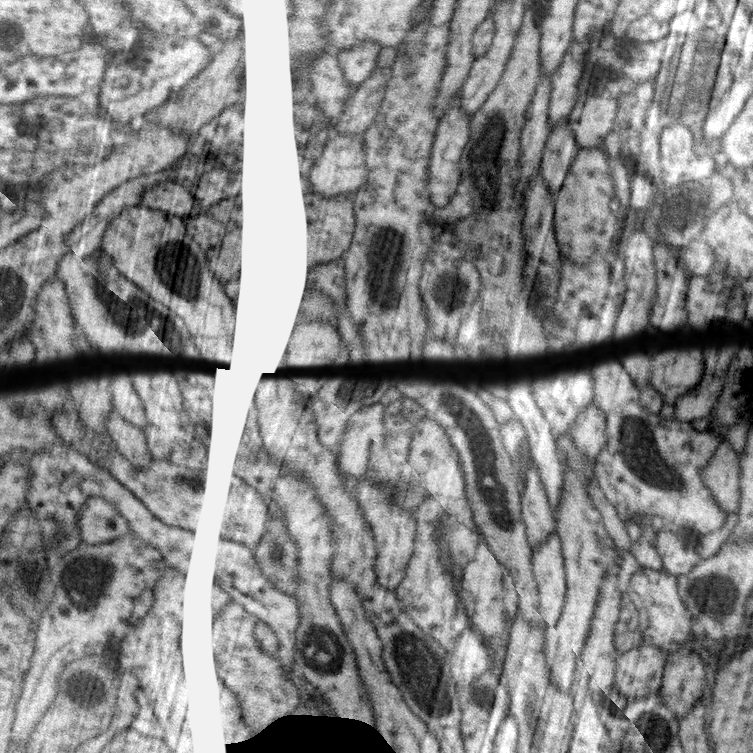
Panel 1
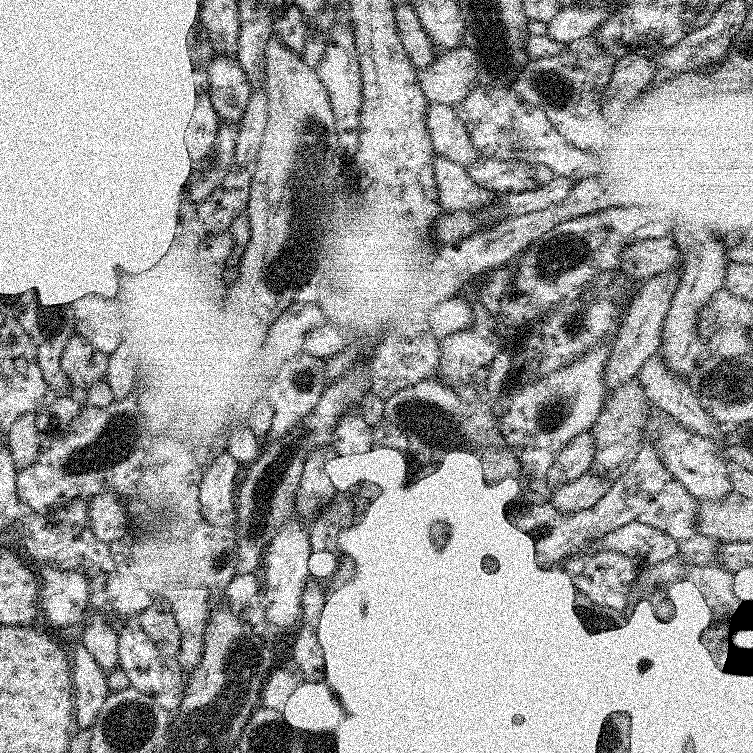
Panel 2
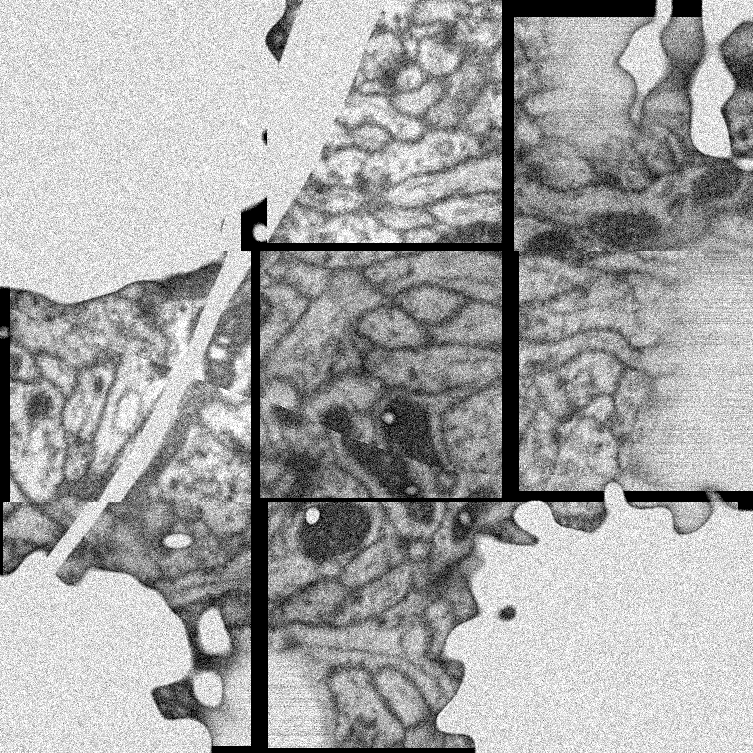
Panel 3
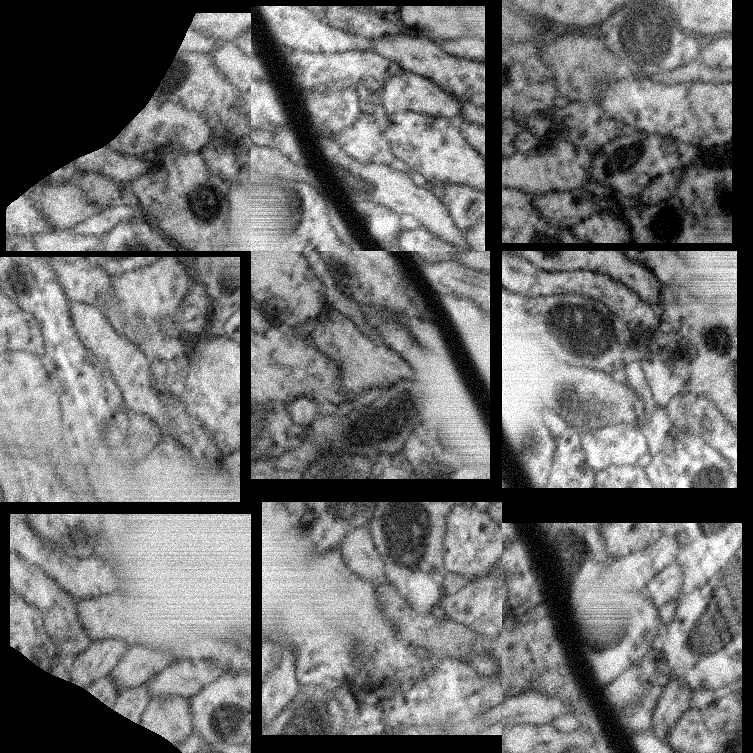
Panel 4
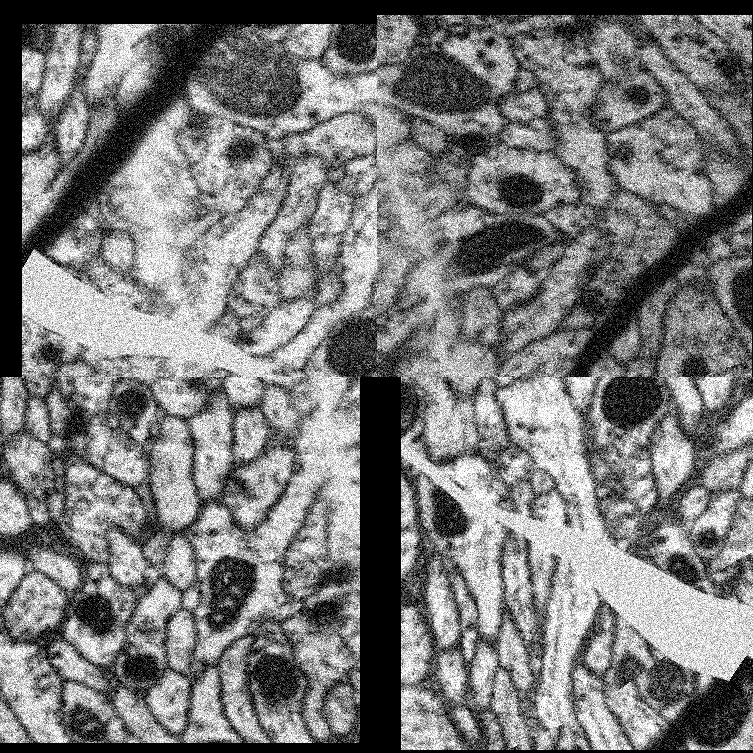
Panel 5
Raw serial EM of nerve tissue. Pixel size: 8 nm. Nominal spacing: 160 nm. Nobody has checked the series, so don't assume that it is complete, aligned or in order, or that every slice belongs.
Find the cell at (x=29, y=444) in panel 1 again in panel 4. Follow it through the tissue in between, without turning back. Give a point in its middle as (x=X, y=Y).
(x=166, y=722)

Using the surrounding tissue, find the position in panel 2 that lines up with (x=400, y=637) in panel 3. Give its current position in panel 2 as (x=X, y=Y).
(x=660, y=484)

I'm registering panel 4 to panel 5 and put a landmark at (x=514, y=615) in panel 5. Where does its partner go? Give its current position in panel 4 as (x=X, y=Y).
(x=428, y=89)

